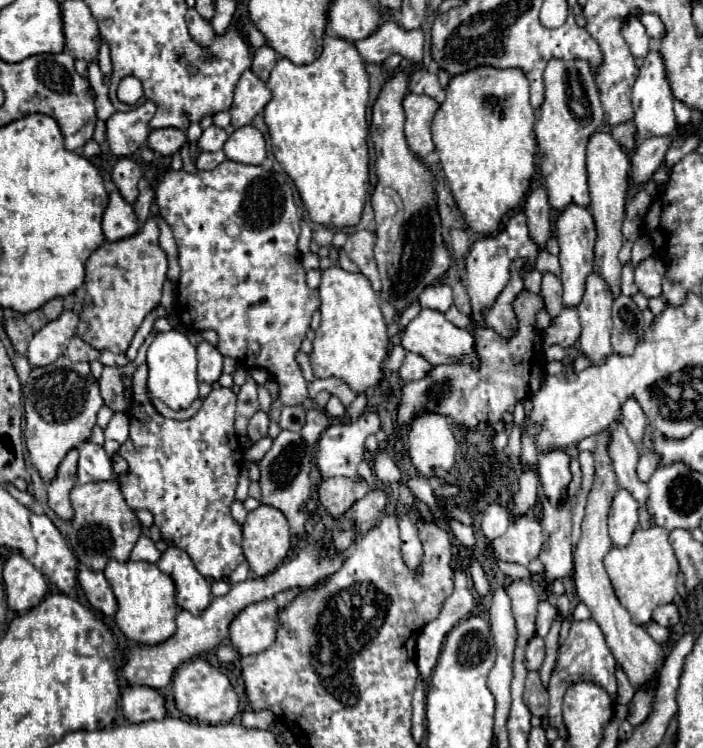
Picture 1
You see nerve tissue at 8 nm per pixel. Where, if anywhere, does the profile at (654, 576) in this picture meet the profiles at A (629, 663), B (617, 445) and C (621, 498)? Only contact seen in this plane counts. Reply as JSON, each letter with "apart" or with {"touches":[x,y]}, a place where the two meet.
{"A":{"touches":[615,591]},"B":{"touches":[646,527]},"C":{"touches":[628,540]}}

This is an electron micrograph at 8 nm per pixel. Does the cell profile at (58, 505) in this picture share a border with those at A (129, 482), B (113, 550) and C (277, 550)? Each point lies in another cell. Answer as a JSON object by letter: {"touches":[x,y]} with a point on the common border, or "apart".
{"A":"apart","B":{"touches":[70,502]},"C":"apart"}

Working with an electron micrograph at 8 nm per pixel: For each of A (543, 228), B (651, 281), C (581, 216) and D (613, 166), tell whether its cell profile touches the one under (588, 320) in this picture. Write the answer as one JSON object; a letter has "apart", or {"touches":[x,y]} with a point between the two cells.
{"A":"apart","B":"apart","C":{"touches":[584,288]},"D":{"touches":[605,282]}}

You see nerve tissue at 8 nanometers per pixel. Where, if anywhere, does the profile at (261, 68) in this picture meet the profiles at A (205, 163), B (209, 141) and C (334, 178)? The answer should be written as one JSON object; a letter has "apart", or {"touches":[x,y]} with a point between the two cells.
{"A":"apart","B":"apart","C":{"touches":[271,69]}}

